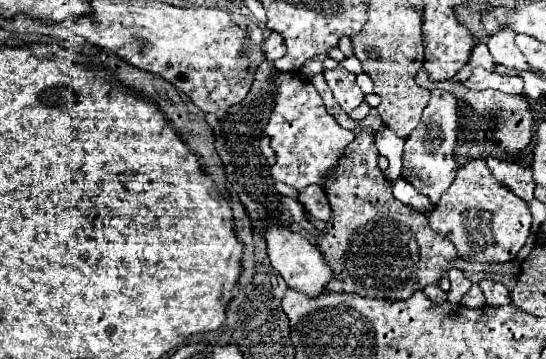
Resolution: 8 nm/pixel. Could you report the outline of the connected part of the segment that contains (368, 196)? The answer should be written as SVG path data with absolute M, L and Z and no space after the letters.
M363 130L355 142L347 146L343 158L339 158L339 166L331 170L331 182L327 182L325 188L333 216L327 222L327 230L317 238L317 246L333 270L327 292L355 292L371 298L405 300L427 284L439 284L441 274L449 272L451 266L463 272L511 274L511 262L479 264L463 260L451 240L429 228L425 214L417 214L413 208L393 198L385 174L365 152L377 152L373 132L369 130Z

